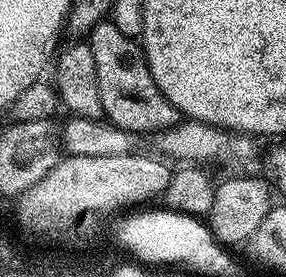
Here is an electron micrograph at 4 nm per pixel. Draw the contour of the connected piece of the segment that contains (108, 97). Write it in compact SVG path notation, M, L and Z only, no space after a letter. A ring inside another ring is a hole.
M102 19L90 28L93 29L89 32L87 43L95 54L95 74L101 95L102 113L107 117L108 123L115 126L142 130L141 128L152 122L153 111L166 107L167 104L165 95L161 93L155 78L149 72L144 51L139 47L138 41L123 34L122 30L113 24L112 19Z

